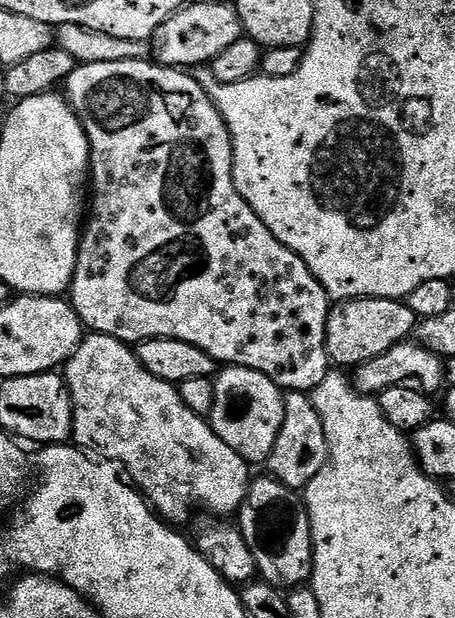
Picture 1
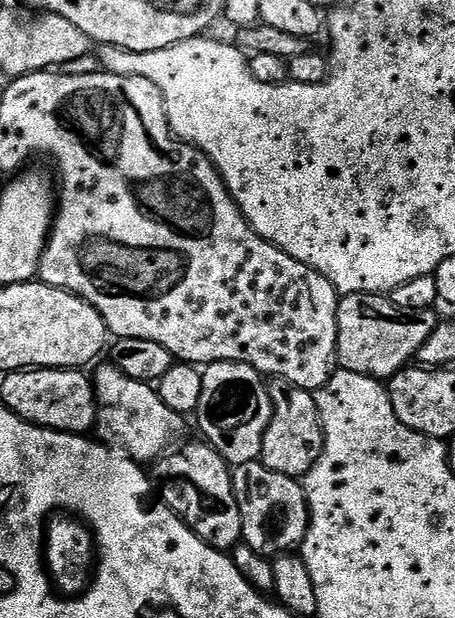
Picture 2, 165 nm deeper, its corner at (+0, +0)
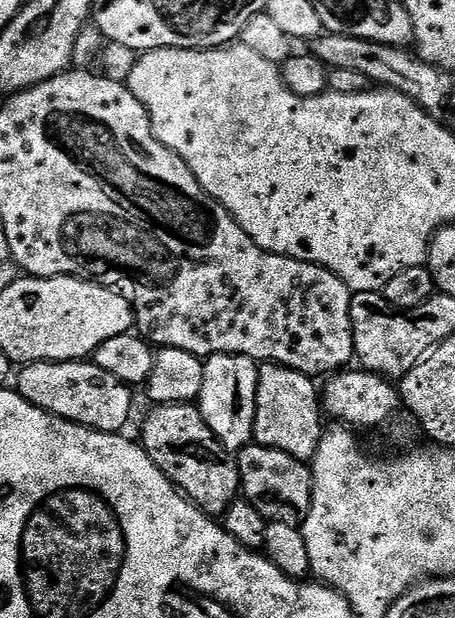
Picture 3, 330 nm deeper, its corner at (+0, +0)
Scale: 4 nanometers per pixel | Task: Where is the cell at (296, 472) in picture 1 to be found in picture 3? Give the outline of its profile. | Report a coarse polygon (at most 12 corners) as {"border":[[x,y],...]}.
{"border":[[259,365],[253,441],[299,460],[326,431],[313,377]]}

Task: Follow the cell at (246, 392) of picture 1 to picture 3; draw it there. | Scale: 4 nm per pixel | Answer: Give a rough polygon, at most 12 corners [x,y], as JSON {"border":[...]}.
{"border":[[210,356],[198,407],[233,454],[253,443],[257,361]]}

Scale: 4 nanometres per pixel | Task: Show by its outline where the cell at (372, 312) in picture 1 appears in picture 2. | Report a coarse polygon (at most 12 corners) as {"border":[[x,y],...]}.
{"border":[[387,295],[339,297],[336,363],[387,382],[416,360],[437,313]]}

